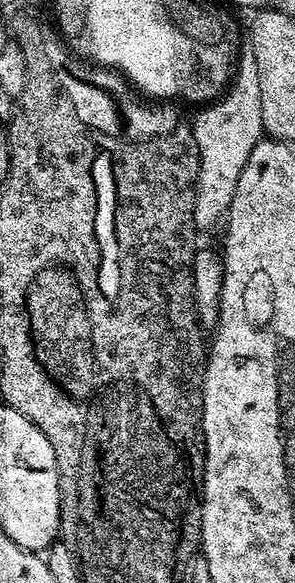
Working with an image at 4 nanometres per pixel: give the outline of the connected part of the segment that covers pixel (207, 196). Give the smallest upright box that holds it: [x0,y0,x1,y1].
[193,46,265,232]

